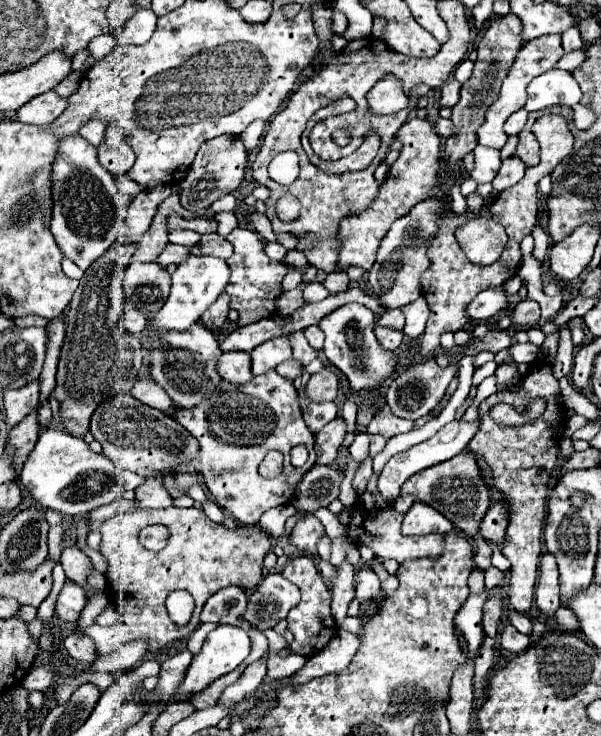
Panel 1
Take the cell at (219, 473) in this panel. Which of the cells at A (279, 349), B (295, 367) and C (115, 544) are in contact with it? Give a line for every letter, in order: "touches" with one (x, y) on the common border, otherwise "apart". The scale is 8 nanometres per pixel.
A: touches (265, 372)
B: touches (284, 377)
C: touches (248, 524)

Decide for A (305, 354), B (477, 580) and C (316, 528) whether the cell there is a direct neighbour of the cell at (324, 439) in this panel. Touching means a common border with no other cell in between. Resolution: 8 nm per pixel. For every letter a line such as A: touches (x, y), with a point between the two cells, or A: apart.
A: apart
B: apart
C: apart

